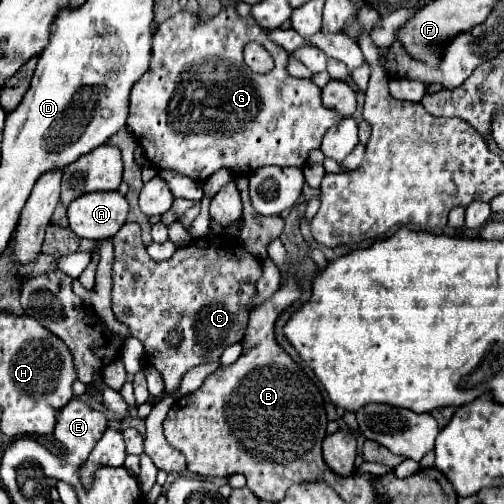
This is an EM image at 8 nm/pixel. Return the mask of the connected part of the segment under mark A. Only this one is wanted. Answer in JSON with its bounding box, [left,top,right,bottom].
[68,192,128,240]

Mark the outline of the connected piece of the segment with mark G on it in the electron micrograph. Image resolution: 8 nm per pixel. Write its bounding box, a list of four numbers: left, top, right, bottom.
[126,6,342,182]

